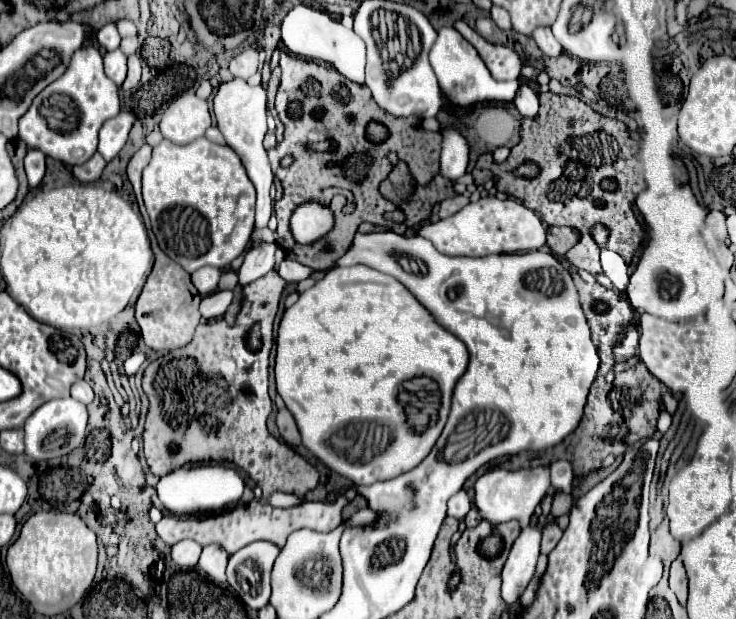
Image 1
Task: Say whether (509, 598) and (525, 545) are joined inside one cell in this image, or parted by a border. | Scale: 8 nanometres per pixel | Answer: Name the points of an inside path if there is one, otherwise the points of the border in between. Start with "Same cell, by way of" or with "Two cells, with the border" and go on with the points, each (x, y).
Same cell, by way of (516, 572)

